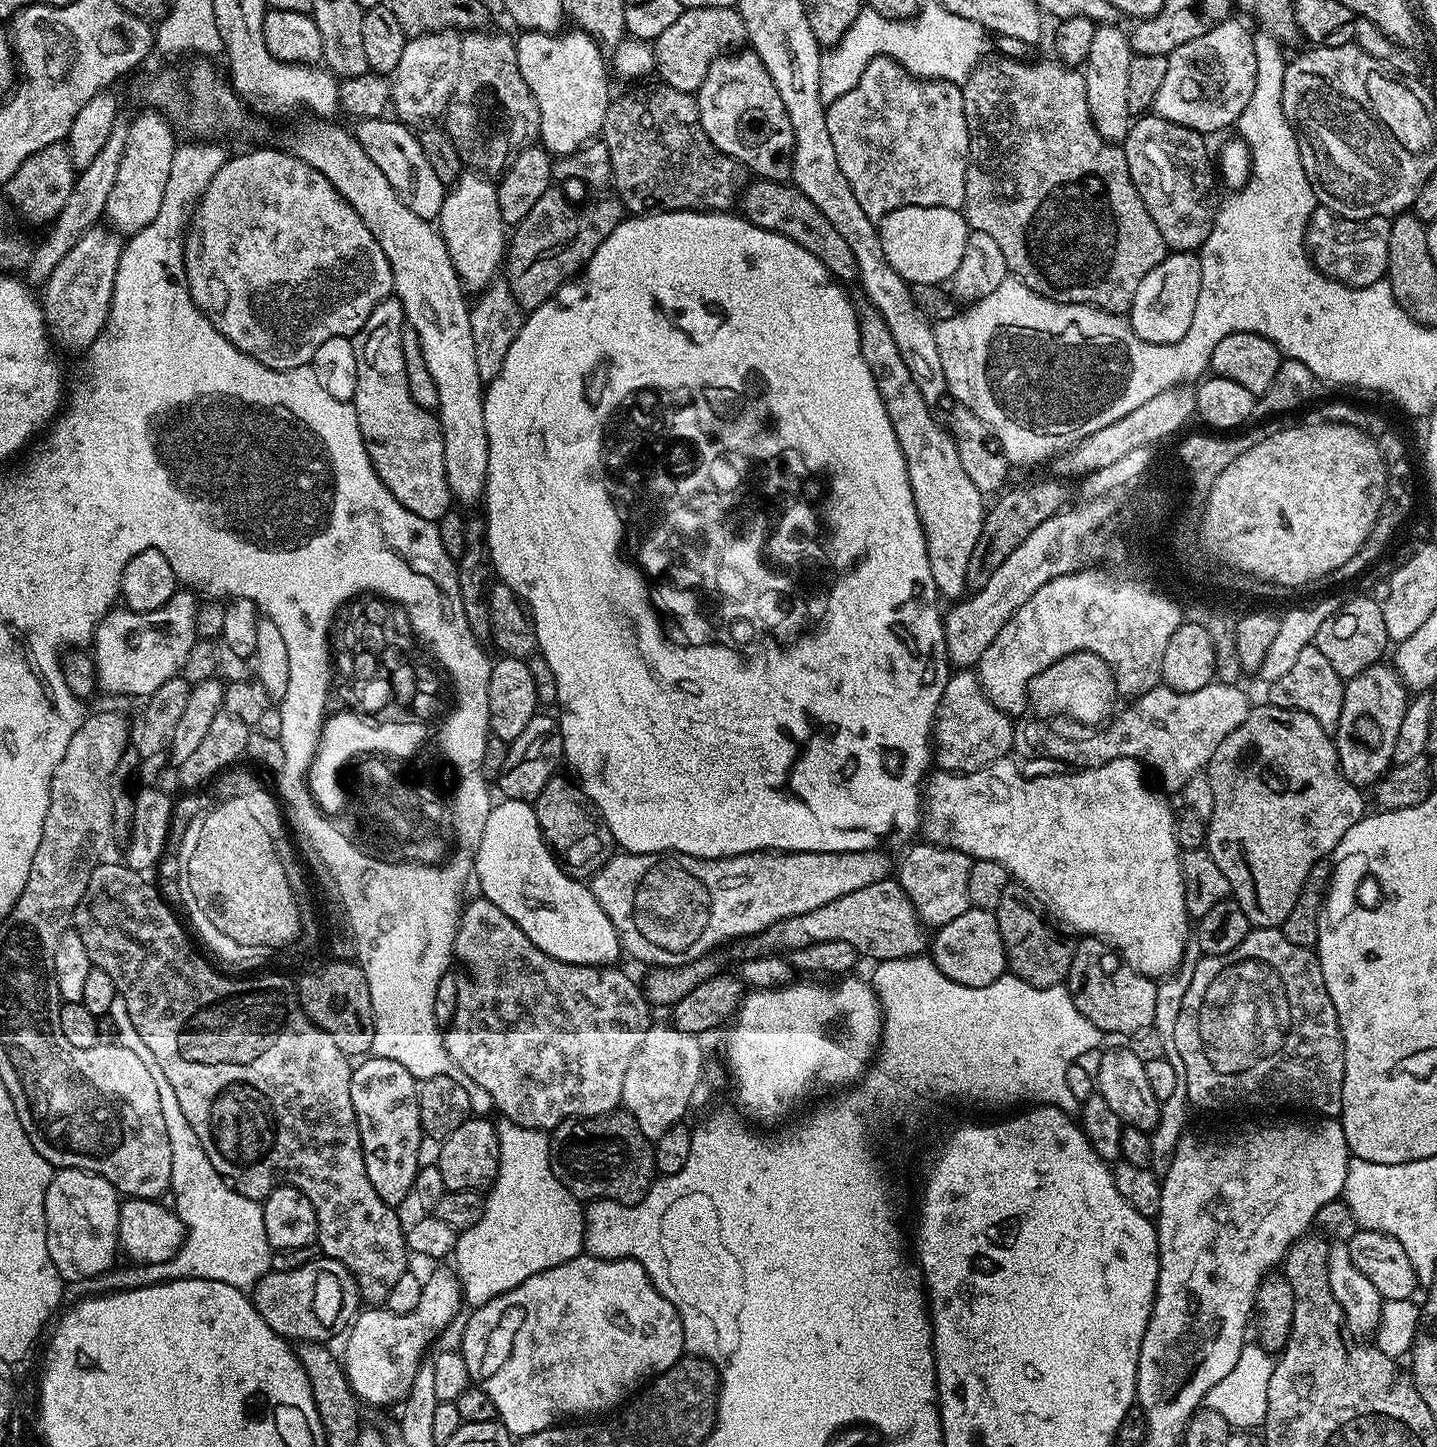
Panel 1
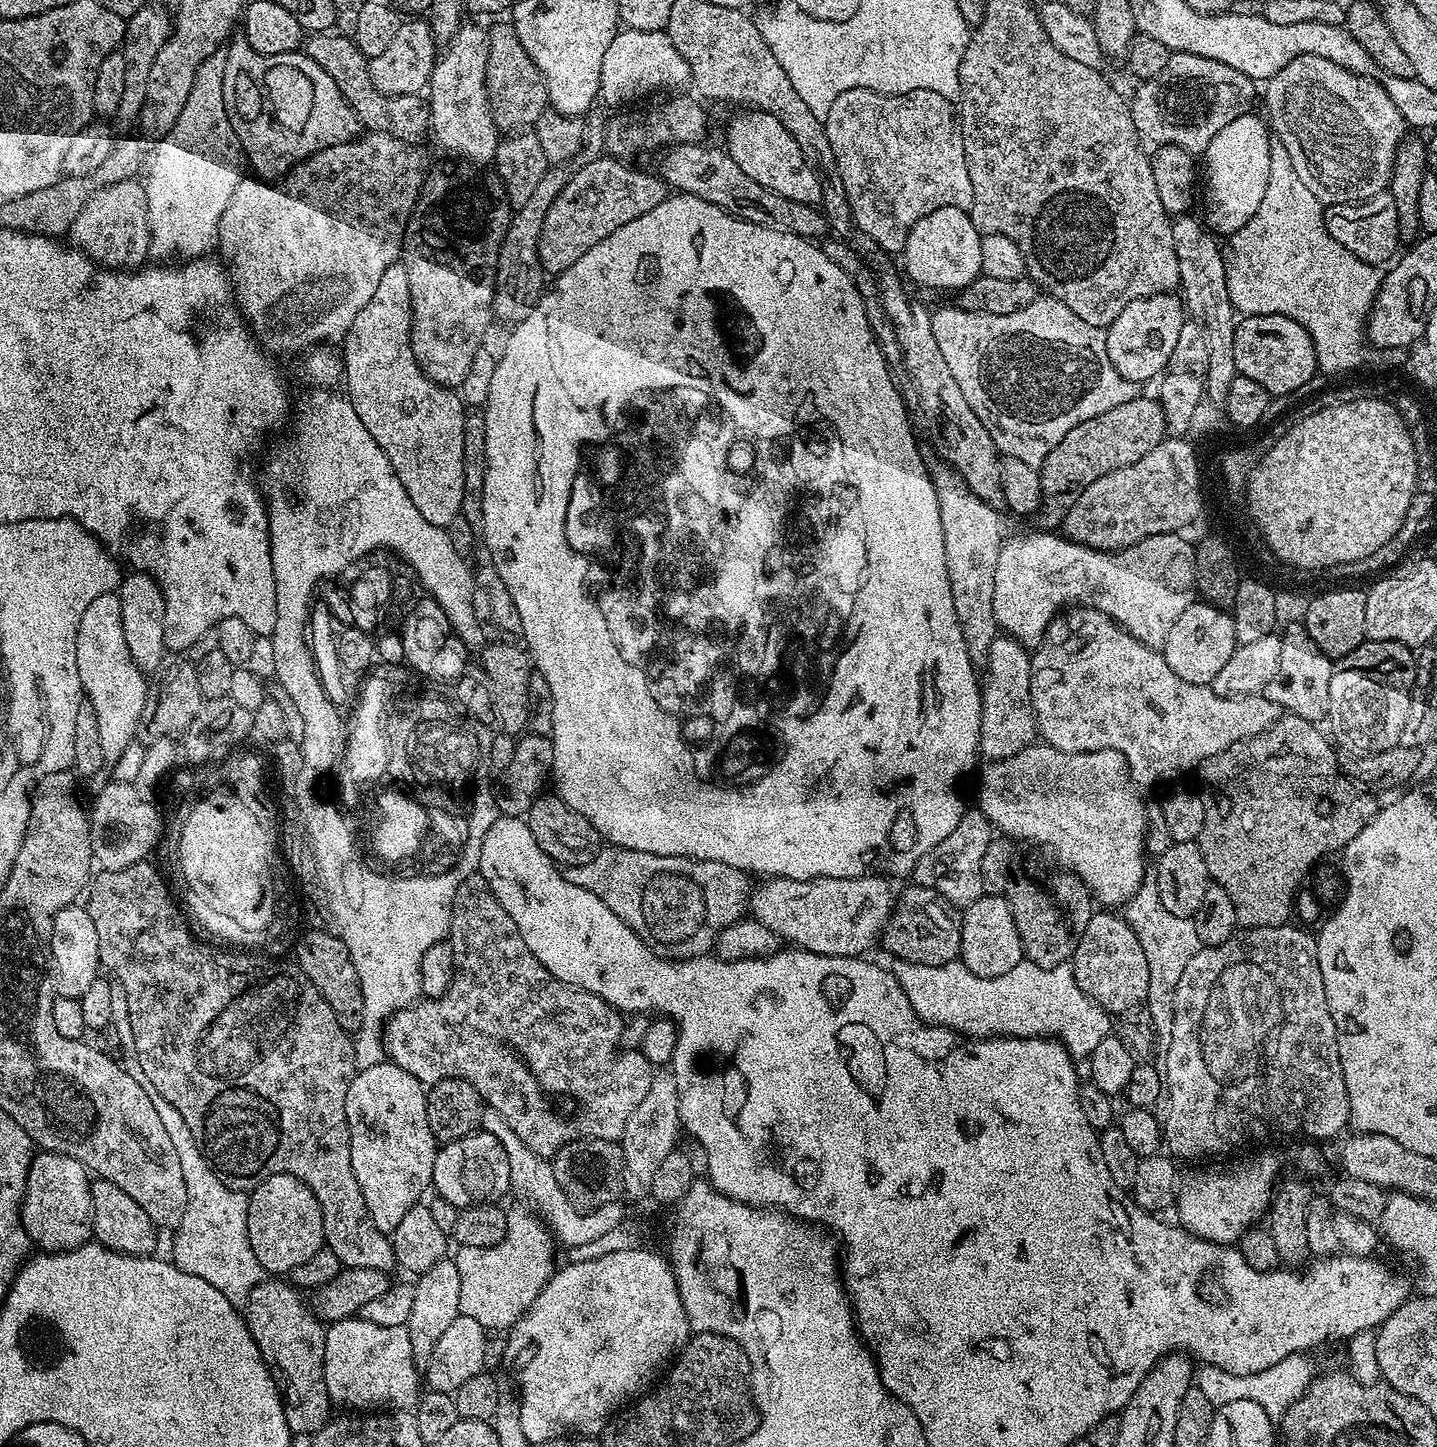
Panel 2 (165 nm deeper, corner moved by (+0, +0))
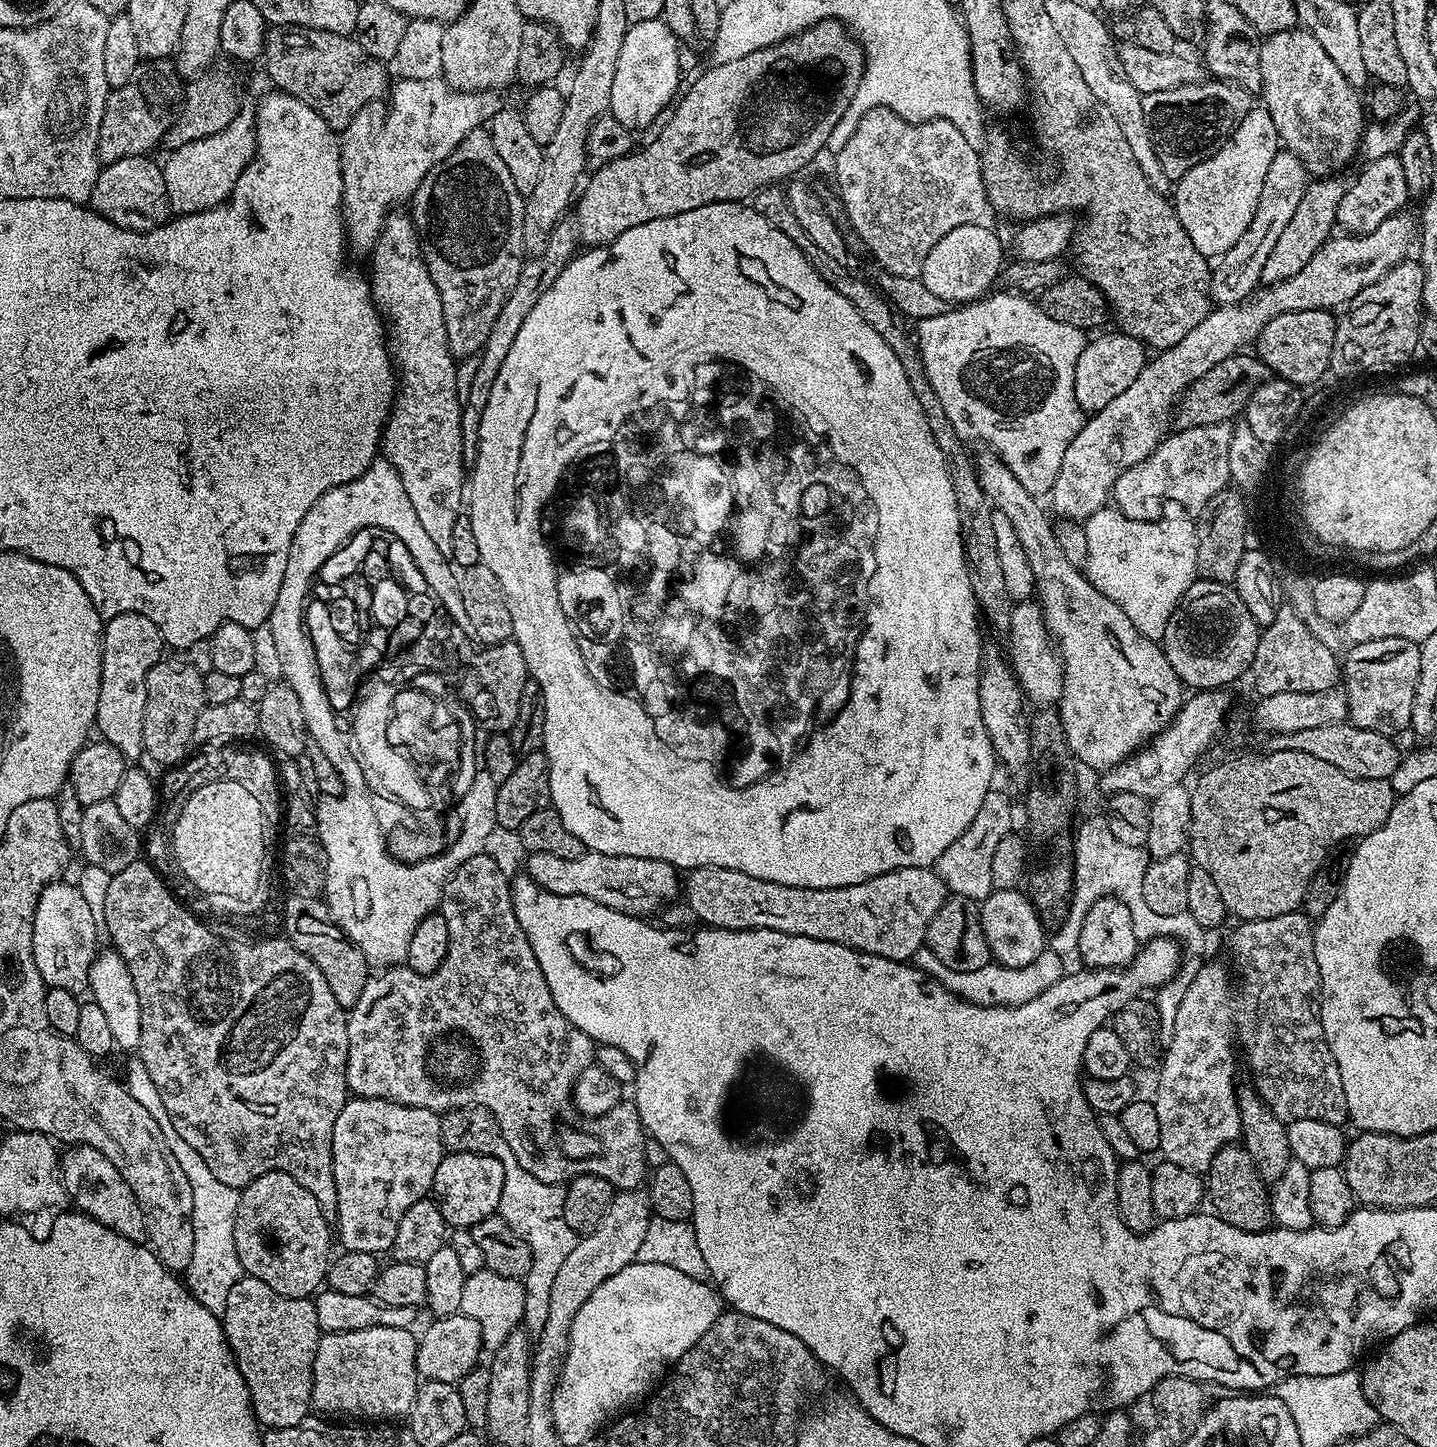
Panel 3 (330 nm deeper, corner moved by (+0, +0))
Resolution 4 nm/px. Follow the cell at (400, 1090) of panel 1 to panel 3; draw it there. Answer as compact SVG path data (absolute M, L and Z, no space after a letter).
M365 1096L349 1098L342 1106L342 1114L338 1114L338 1122L334 1122L332 1135L334 1186L338 1192L334 1232L339 1247L345 1252L387 1253L394 1242L394 1234L398 1234L402 1214L406 1214L414 1202L425 1199L431 1193L434 1174L438 1174L438 1162L442 1162L445 1155L437 1113L395 1104L392 1100L375 1100Z

